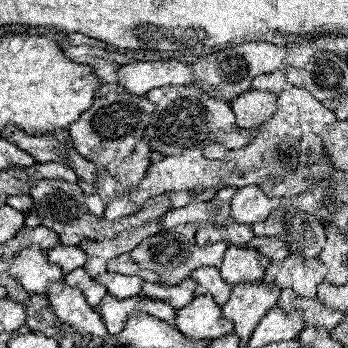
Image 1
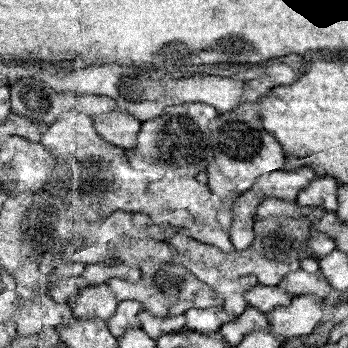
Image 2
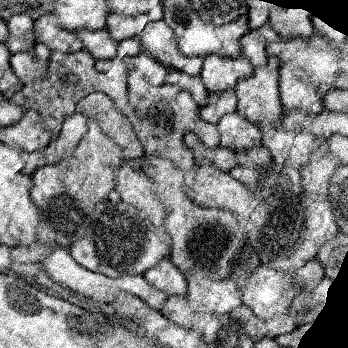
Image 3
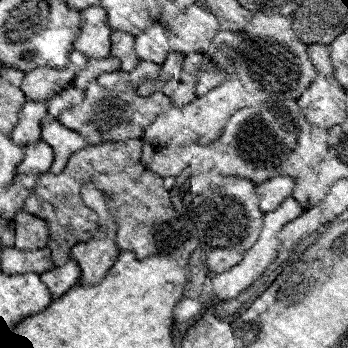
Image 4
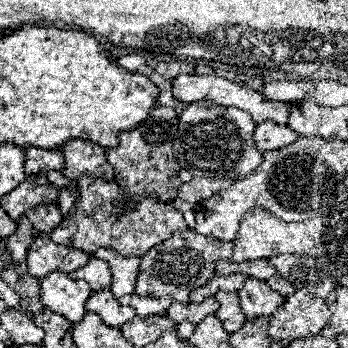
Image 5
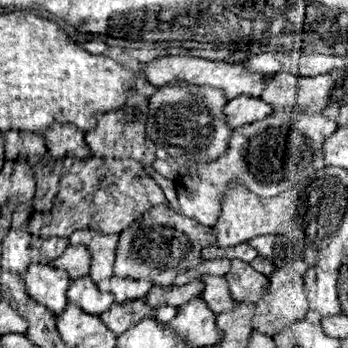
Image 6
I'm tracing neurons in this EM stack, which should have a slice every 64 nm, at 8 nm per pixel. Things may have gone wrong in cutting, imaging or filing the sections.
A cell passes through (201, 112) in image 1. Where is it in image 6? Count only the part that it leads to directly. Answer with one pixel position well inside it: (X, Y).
(185, 122)

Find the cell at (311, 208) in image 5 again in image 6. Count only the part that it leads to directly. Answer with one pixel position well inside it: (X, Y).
(284, 151)

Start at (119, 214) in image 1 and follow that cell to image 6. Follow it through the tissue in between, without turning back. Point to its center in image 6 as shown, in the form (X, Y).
(121, 135)

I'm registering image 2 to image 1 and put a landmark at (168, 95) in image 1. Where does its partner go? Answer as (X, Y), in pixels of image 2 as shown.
(196, 113)

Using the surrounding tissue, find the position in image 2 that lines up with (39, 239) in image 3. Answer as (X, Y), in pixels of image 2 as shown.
(250, 107)

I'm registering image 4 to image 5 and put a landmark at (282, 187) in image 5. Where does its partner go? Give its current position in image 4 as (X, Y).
(248, 146)

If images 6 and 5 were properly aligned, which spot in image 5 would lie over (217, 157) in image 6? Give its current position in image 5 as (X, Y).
(243, 179)

